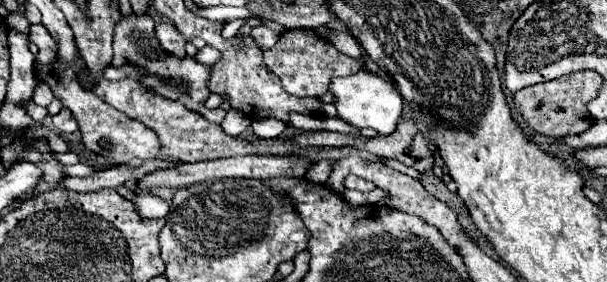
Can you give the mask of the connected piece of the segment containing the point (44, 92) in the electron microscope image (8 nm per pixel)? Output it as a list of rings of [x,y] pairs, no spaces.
[[[37,85],[35,93],[33,93],[33,103],[35,105],[41,105],[41,107],[47,107],[51,101],[53,101],[51,89],[47,85]]]

